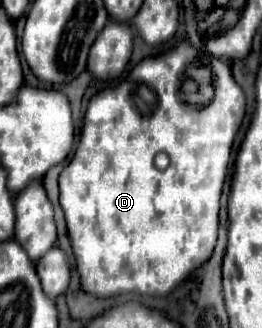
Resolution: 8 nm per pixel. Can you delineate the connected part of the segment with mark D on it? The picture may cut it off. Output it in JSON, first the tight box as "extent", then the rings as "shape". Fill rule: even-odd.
{"extent":[60,41,246,297],"shape":[[[180,41],[170,51],[162,53],[162,55],[142,59],[138,65],[132,67],[132,71],[130,71],[128,77],[124,77],[114,87],[108,87],[108,89],[98,91],[90,99],[90,103],[88,103],[88,109],[86,109],[86,115],[84,115],[84,127],[82,127],[80,143],[76,147],[76,153],[74,153],[72,161],[60,173],[60,205],[64,209],[64,217],[66,217],[66,225],[68,225],[68,235],[70,235],[70,241],[72,241],[74,255],[76,255],[76,265],[78,265],[82,289],[86,293],[92,293],[92,295],[98,295],[98,297],[112,297],[112,295],[120,295],[120,293],[168,295],[196,267],[200,267],[212,255],[212,249],[214,249],[216,237],[218,237],[220,193],[222,193],[222,185],[224,185],[224,177],[226,177],[226,167],[228,167],[228,161],[230,161],[230,147],[232,147],[234,135],[236,135],[236,131],[238,131],[238,127],[242,123],[246,101],[244,101],[244,91],[240,89],[240,85],[232,77],[230,63],[228,61],[218,61],[218,57],[208,57],[208,65],[212,69],[210,71],[210,87],[212,87],[212,93],[208,97],[208,105],[196,107],[198,103],[190,103],[182,95],[182,85],[184,85],[184,79],[186,79],[186,65],[190,65],[198,57],[202,57],[202,55],[200,55],[198,49],[194,49],[194,45],[190,45],[188,41]],[[158,153],[166,153],[170,157],[170,163],[168,163],[166,169],[158,169],[154,165],[154,157]]]}

